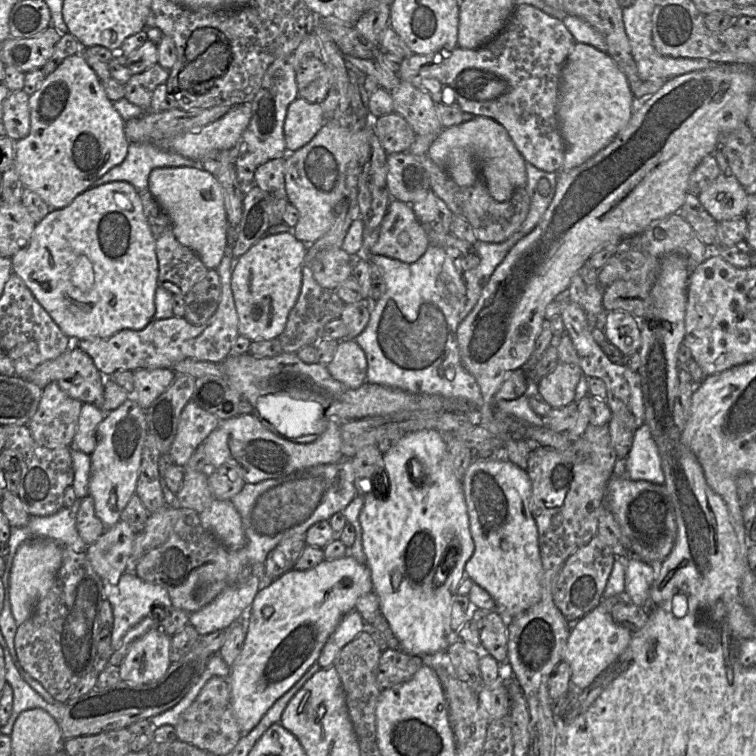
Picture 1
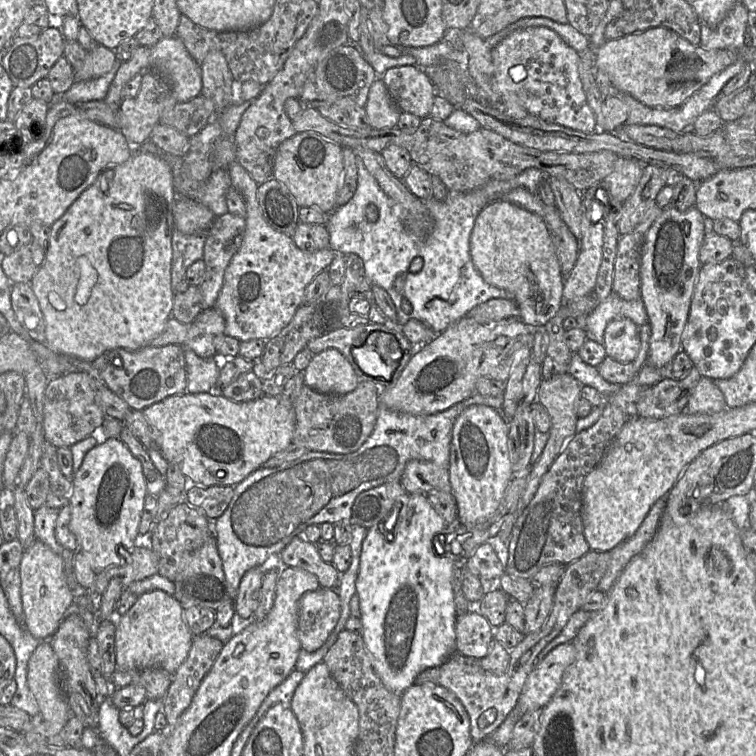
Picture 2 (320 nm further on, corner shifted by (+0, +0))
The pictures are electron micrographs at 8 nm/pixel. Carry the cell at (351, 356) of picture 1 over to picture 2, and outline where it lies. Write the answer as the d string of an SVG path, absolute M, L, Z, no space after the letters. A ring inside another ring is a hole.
M334 348L315 354L302 373L305 385L323 394L347 394L360 382L349 361Z

